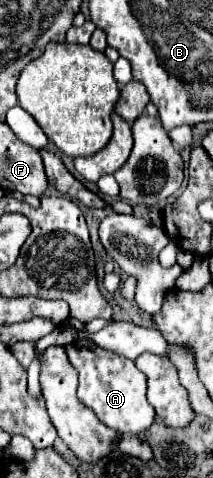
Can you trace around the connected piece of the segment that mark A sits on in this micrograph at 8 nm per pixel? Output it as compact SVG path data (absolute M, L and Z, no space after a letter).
M72 341L66 345L66 351L80 375L78 397L84 405L94 409L100 421L122 435L138 435L154 423L154 409L146 401L146 377L132 359L100 349L90 341Z

